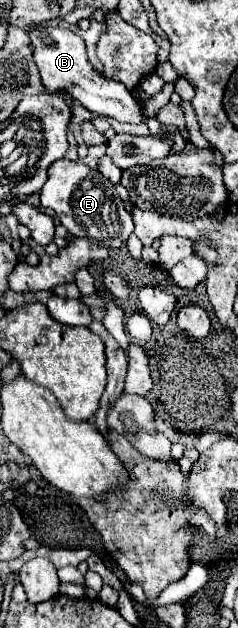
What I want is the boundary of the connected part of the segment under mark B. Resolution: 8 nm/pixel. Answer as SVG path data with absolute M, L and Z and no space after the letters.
M44 29L44 33L32 33L30 37L34 47L34 63L38 65L48 91L60 91L70 99L78 101L90 113L102 115L106 119L116 119L120 123L134 125L148 121L148 115L144 115L144 105L138 103L122 83L104 77L90 65L82 37L78 37L70 29Z

